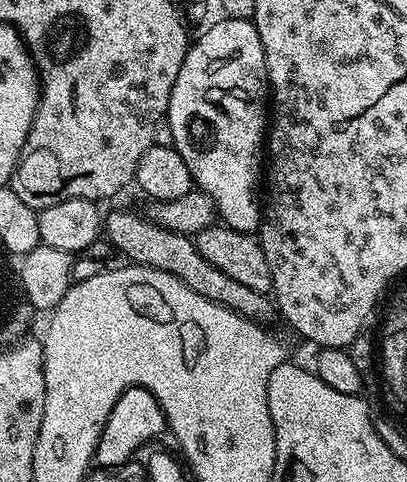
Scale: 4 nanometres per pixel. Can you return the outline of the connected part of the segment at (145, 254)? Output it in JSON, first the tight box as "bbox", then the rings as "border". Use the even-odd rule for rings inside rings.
{"bbox":[104,208,272,322],"border":[[[118,208],[115,212],[107,211],[104,216],[104,236],[105,239],[110,239],[111,246],[120,255],[127,256],[125,259],[129,263],[142,264],[145,268],[164,270],[164,274],[172,274],[172,278],[180,278],[180,282],[184,282],[184,286],[188,286],[188,290],[196,290],[196,294],[200,294],[228,310],[238,312],[240,315],[248,317],[249,320],[255,322],[265,321],[264,318],[269,314],[270,308],[272,312],[272,300],[267,293],[251,290],[250,287],[243,286],[240,282],[228,278],[228,274],[224,274],[224,270],[216,270],[216,266],[212,266],[212,262],[207,262],[201,257],[200,250],[196,250],[191,237],[184,234],[176,234],[172,230],[160,226],[157,222],[151,220],[149,215],[142,213],[141,216],[140,213],[129,212],[126,208]]]}

